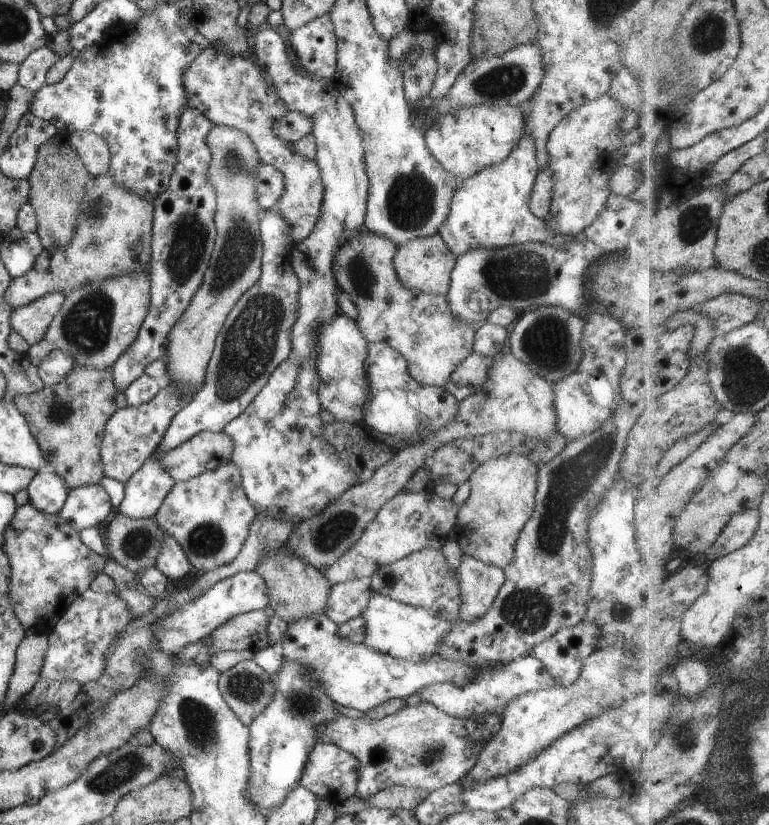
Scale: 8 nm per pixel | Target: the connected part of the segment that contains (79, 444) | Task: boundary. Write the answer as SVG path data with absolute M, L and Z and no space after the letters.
M75 365L57 384L44 387L35 394L17 396L16 409L23 412L25 422L43 455L44 466L39 467L39 473L53 473L65 483L68 492L75 487L94 485L103 477L100 457L100 442L104 433L106 420L117 410L115 408L116 388L112 381L111 367L99 370L93 367Z

